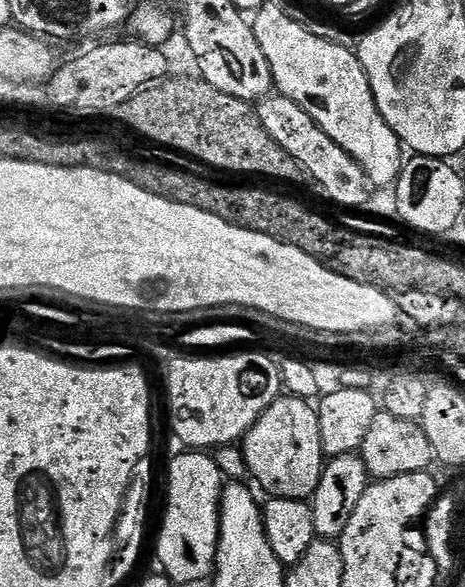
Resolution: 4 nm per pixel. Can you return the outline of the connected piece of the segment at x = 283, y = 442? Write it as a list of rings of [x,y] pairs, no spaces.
[[[293,396],[277,398],[241,439],[240,445],[250,469],[250,478],[258,481],[267,490],[267,495],[303,500],[314,497],[322,467],[328,459],[320,440],[317,409],[307,399]]]

